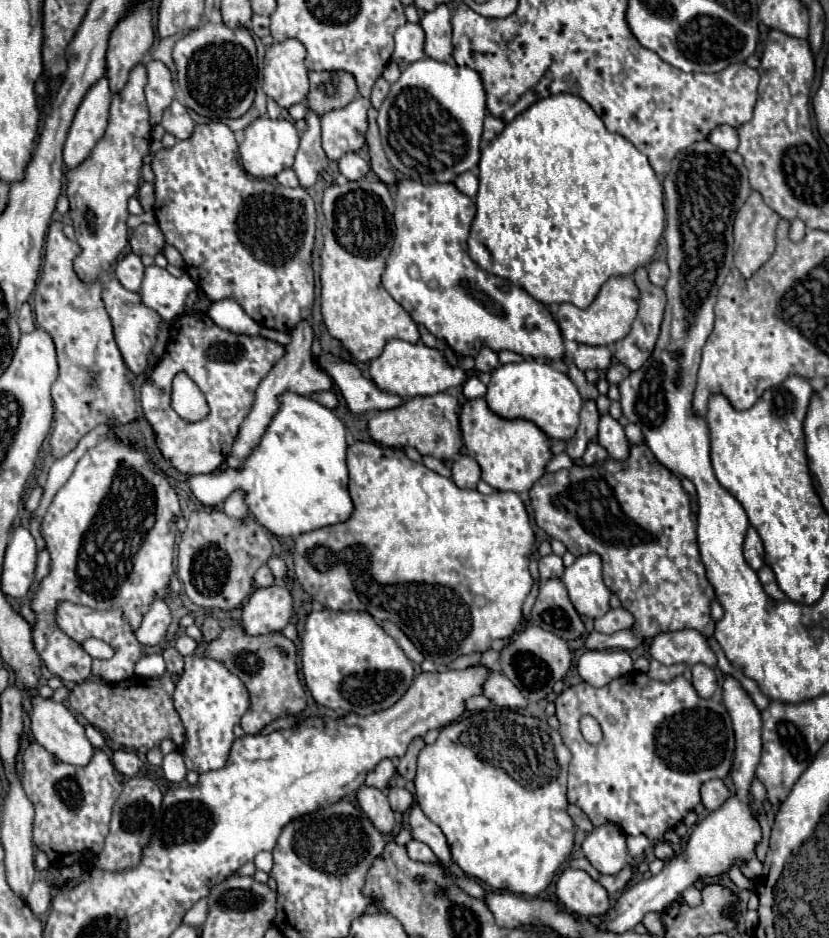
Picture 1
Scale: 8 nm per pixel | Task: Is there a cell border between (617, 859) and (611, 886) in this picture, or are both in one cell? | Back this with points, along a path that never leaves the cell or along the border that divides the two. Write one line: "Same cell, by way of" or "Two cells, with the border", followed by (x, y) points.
Two cells, with the border (602, 876), (616, 875), (625, 865), (628, 865), (630, 860)

